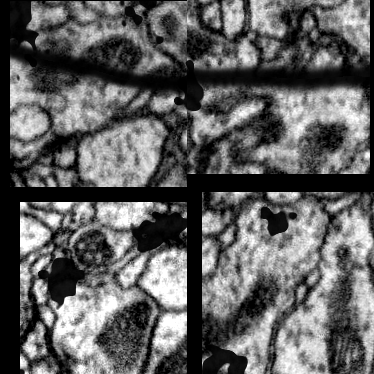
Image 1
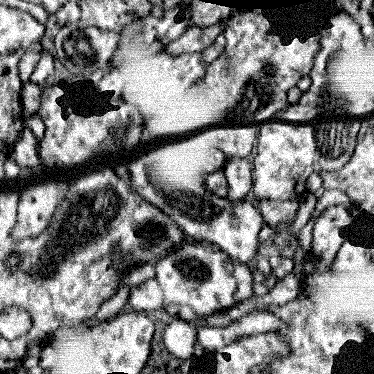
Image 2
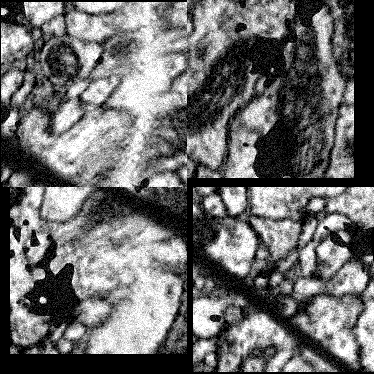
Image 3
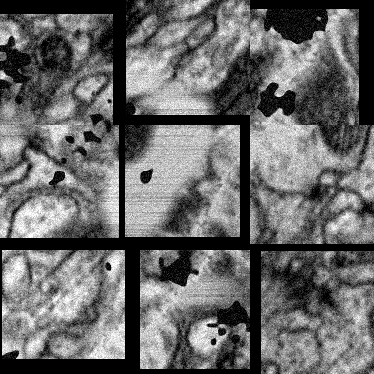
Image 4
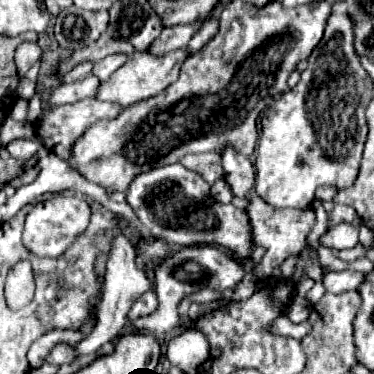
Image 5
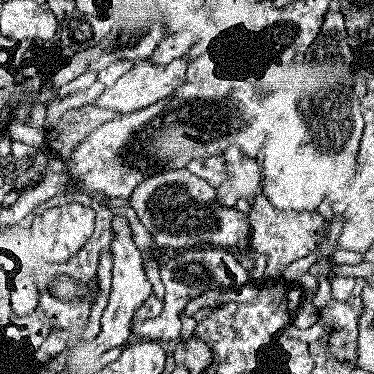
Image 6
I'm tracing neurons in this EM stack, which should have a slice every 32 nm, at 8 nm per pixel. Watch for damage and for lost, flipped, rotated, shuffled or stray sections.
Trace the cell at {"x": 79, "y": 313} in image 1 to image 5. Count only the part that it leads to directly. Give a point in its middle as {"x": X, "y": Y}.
{"x": 58, "y": 128}

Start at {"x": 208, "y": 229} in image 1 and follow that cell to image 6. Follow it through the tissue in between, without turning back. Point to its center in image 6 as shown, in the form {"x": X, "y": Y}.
{"x": 174, "y": 46}

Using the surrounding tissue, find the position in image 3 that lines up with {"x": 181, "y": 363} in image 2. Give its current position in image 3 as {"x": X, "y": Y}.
{"x": 202, "y": 339}

